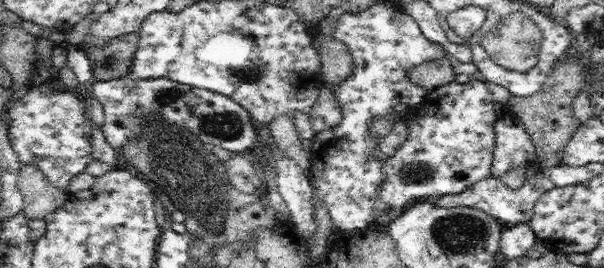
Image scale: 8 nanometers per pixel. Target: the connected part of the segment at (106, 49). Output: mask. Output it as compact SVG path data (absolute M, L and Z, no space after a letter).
M137 32L121 35L105 46L82 46L81 49L91 62L93 80L111 81L133 76L133 57L135 57L140 36Z

